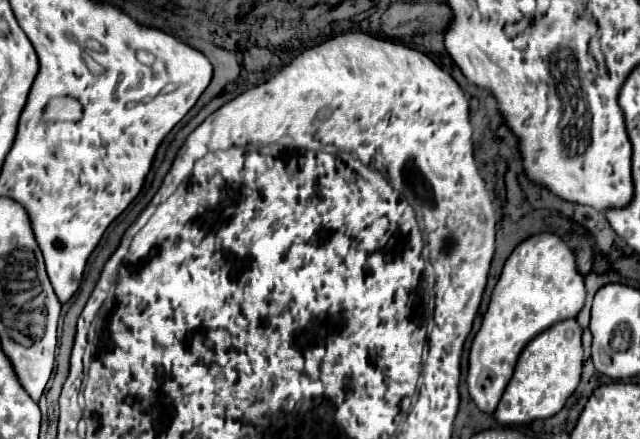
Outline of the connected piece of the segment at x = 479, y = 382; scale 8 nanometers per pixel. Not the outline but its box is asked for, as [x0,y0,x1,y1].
[468,233,584,413]

